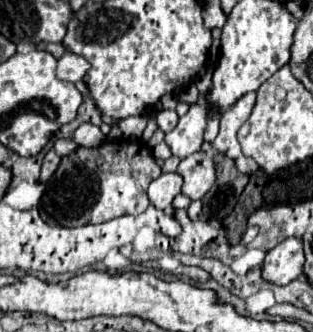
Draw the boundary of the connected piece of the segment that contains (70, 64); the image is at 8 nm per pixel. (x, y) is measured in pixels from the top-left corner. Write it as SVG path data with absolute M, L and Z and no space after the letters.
M65 53L57 61L57 77L71 83L79 83L85 77L87 69L89 69L89 63L75 53Z

